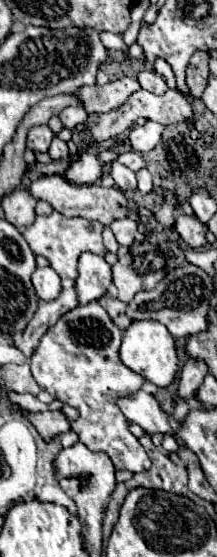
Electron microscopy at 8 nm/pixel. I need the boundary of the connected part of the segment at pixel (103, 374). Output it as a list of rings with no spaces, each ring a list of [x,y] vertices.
[[[92,302],[78,306],[62,316],[46,336],[42,336],[30,358],[30,366],[34,380],[46,392],[80,412],[80,420],[72,424],[80,442],[94,452],[106,452],[118,470],[142,472],[150,468],[150,458],[138,444],[138,438],[130,434],[128,422],[116,404],[116,396],[128,396],[140,390],[146,380],[120,362],[120,340],[122,332],[114,326],[100,304]]]

